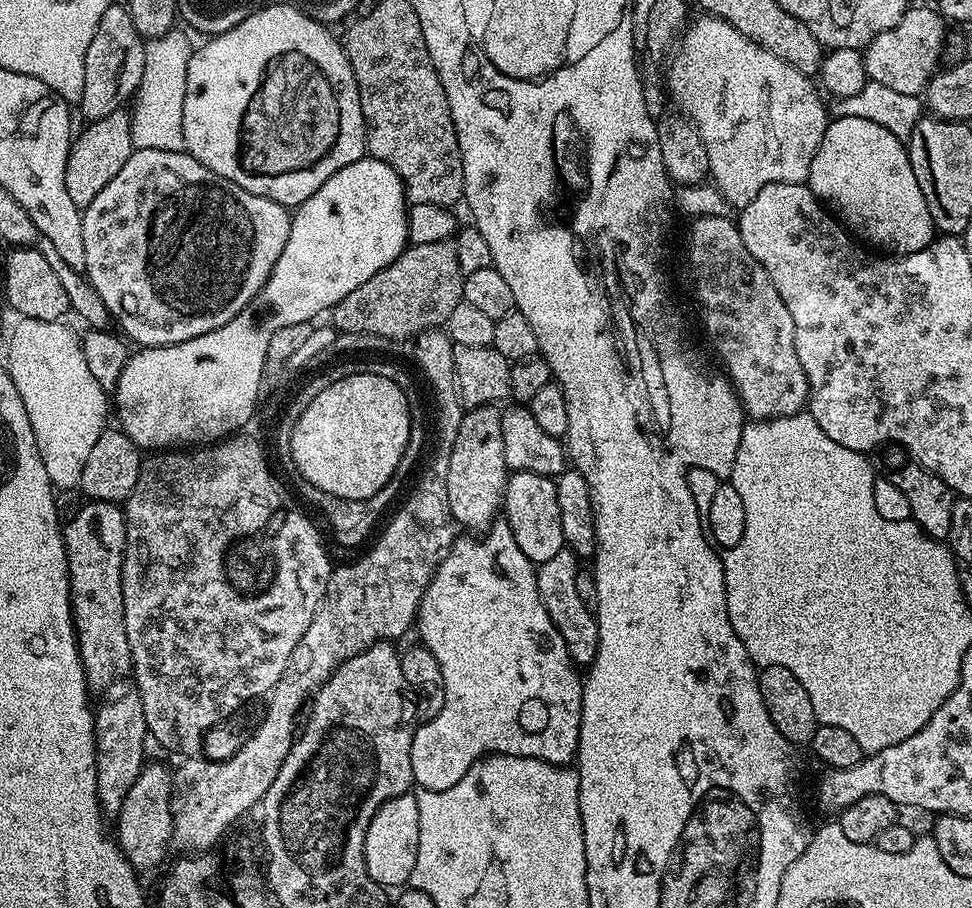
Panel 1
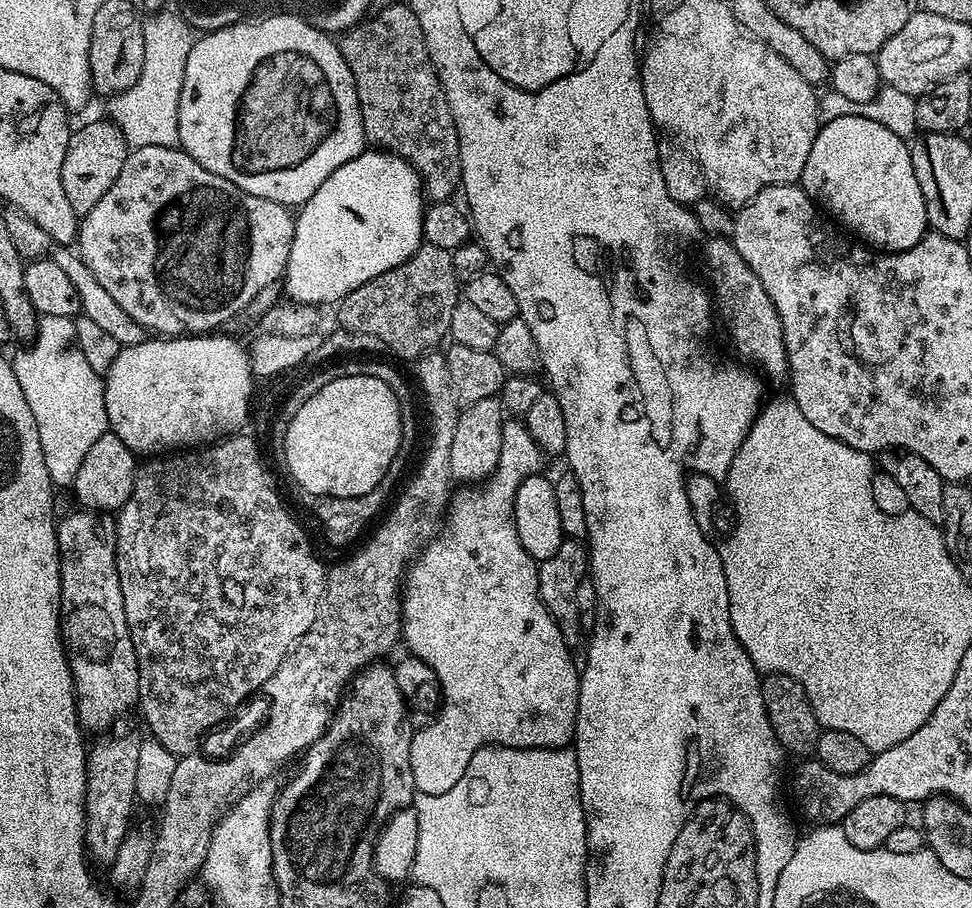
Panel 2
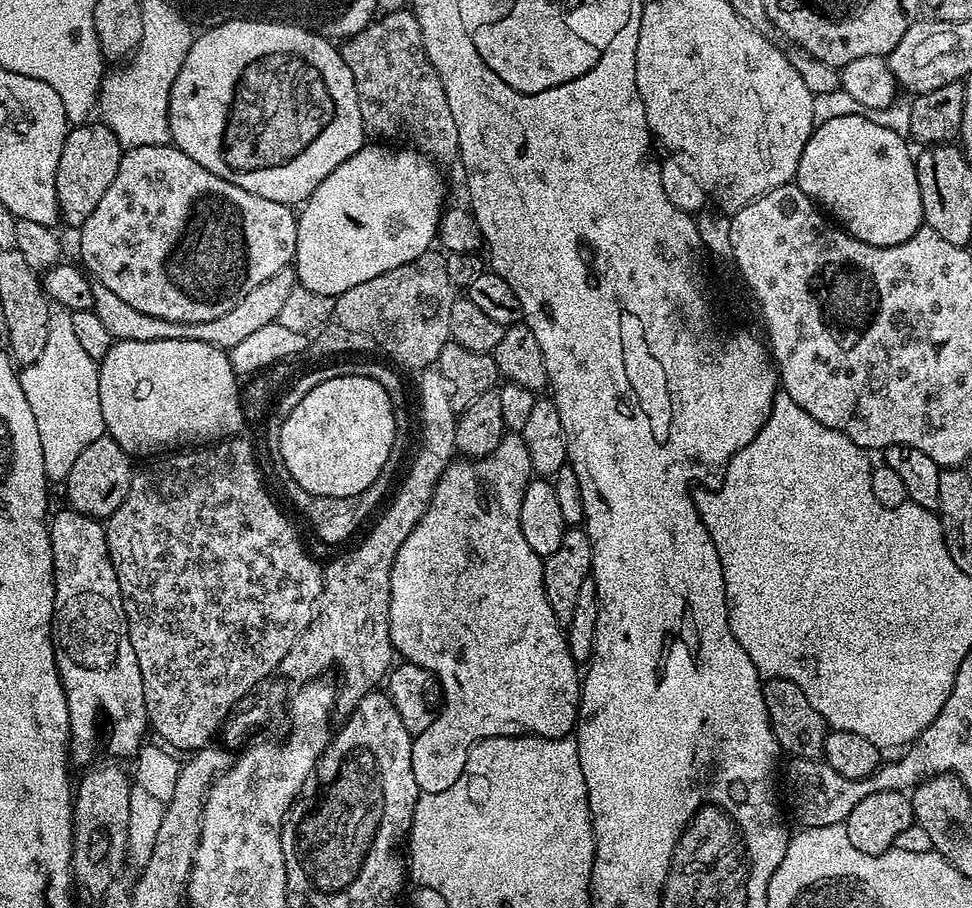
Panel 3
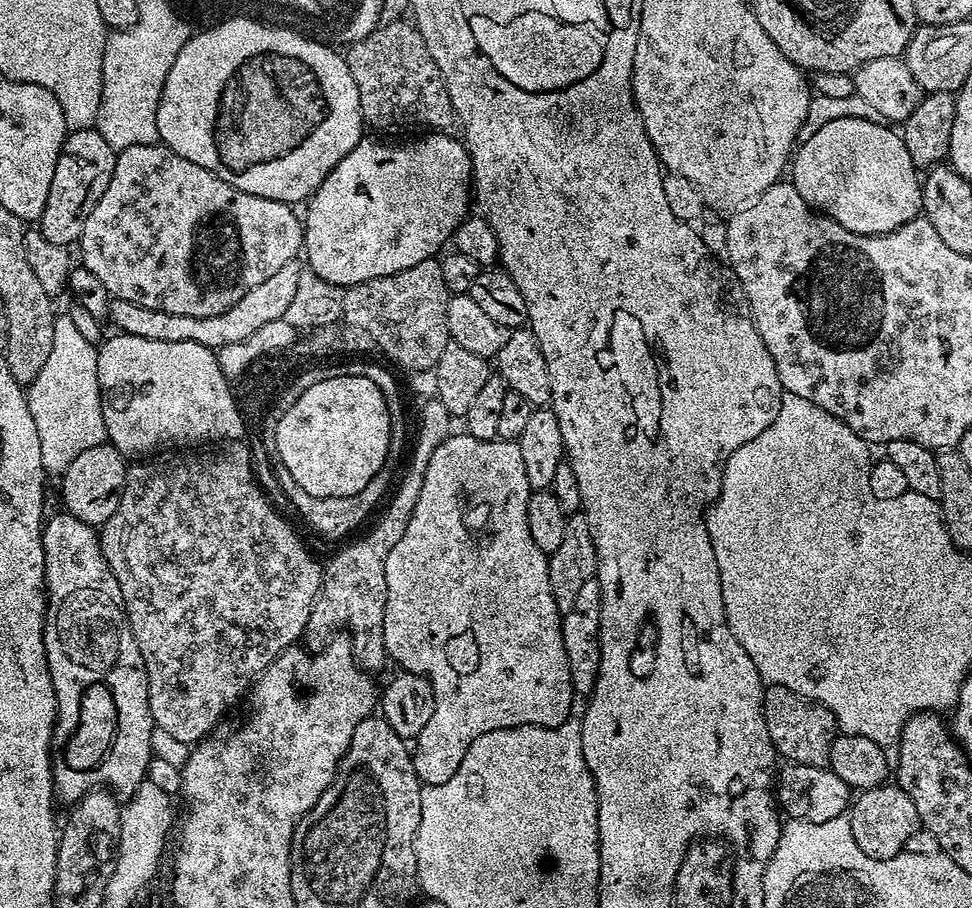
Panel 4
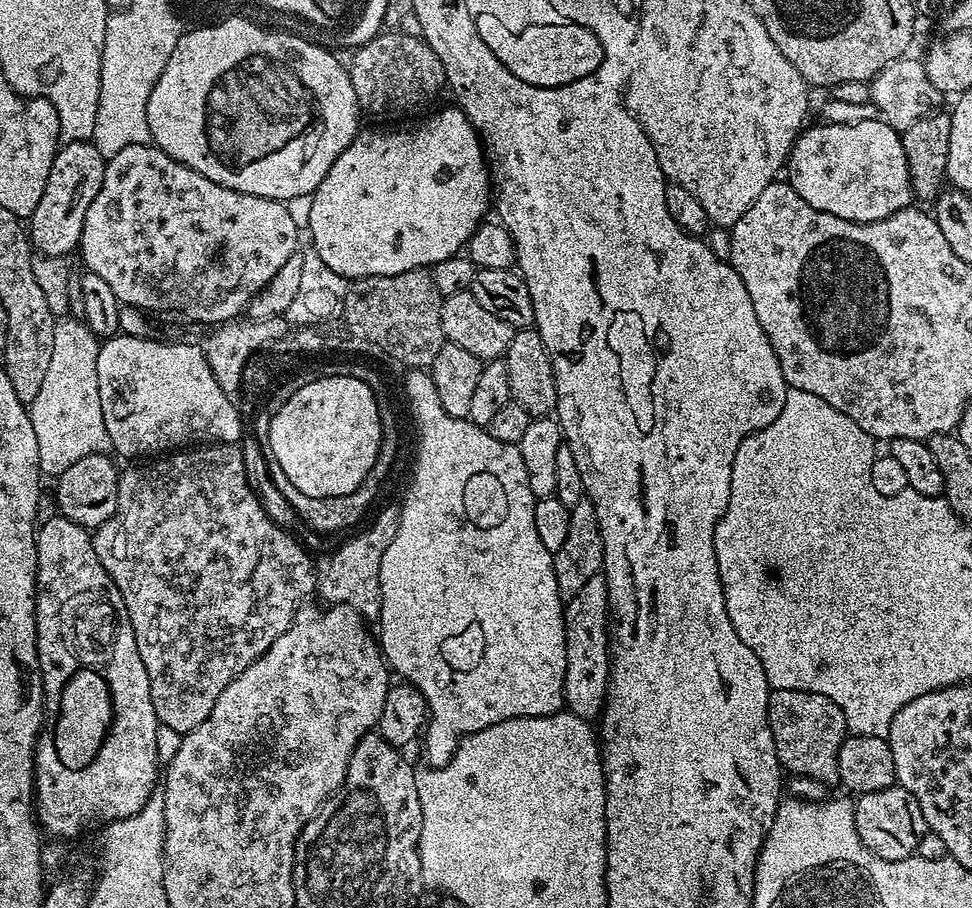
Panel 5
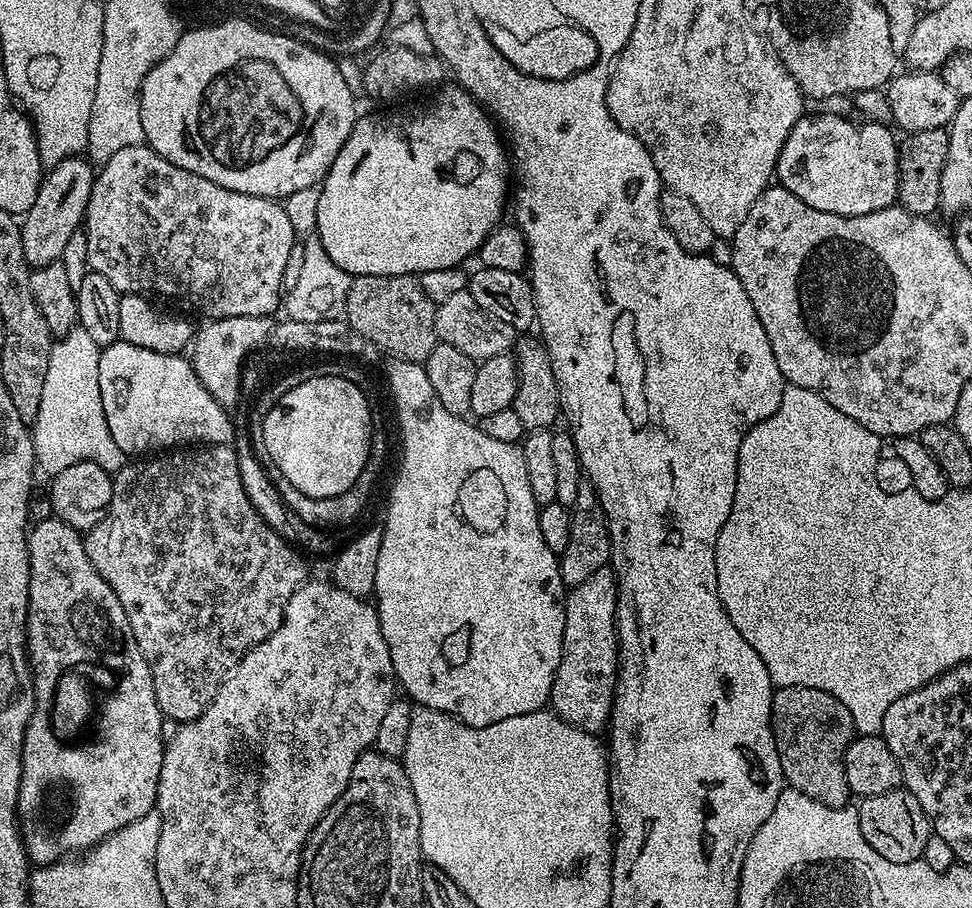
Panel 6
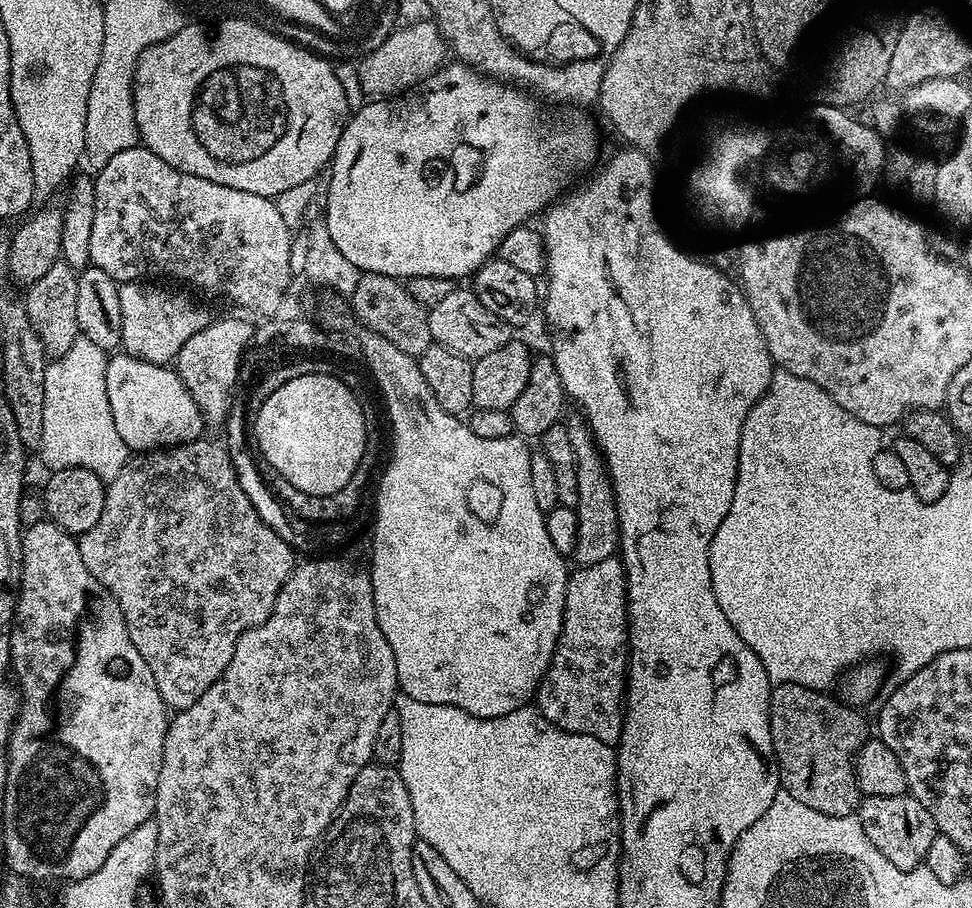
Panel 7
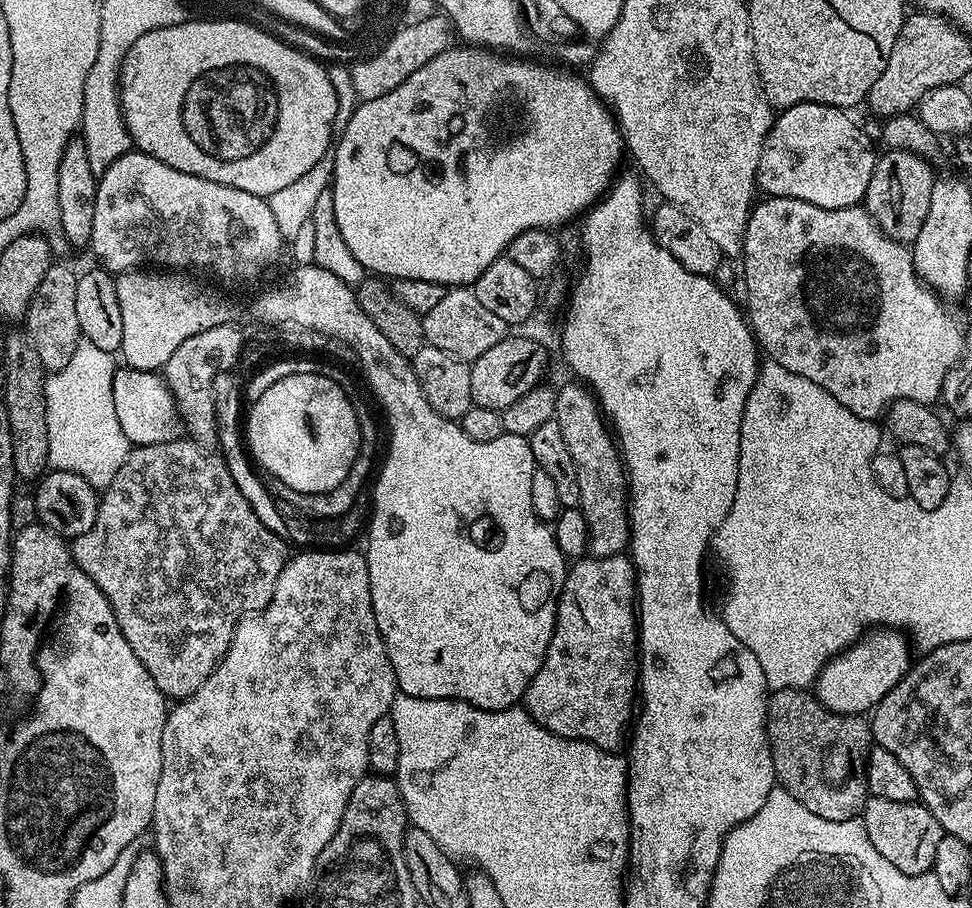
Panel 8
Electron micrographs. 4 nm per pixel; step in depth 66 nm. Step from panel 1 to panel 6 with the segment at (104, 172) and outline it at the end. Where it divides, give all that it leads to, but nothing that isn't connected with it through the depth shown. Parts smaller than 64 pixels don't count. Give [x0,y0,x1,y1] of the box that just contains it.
[19,155,93,268]

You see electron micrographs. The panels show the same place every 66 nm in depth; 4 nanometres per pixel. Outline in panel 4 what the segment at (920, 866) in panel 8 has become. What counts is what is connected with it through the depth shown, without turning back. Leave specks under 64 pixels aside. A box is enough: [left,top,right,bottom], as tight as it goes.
[847,782,922,860]

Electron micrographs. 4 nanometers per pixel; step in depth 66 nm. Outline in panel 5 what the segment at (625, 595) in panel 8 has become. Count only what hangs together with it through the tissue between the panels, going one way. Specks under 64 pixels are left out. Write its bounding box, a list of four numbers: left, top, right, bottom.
[564,575,608,722]

